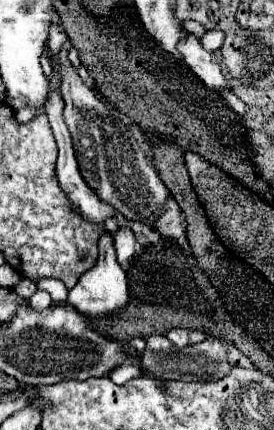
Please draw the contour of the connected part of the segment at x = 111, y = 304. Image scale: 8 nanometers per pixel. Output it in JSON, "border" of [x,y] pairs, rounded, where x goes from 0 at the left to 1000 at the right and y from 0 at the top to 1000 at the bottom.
{"border":[[[398,540],[376,544],[369,558],[361,558],[361,605],[354,605],[354,614],[288,647],[288,656],[274,660],[266,674],[252,674],[245,702],[266,707],[288,726],[347,735],[347,740],[405,740],[449,712],[464,712],[464,702],[471,702],[464,642],[427,609],[420,577],[412,577],[412,553],[405,553]]]}

